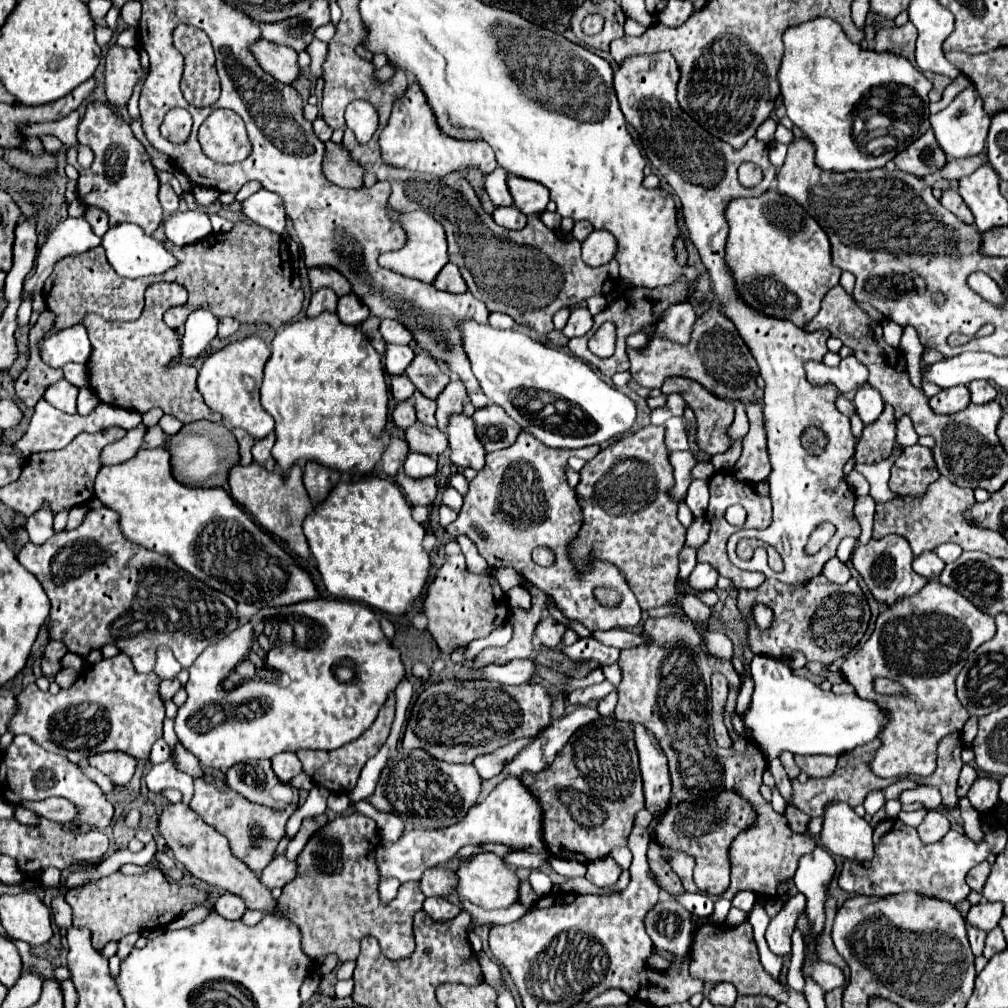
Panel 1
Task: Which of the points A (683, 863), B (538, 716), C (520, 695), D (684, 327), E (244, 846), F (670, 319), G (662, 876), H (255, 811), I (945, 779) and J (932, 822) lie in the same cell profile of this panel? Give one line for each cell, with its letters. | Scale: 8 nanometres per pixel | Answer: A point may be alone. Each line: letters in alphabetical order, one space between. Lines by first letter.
A
B C
D F
E H
G
I
J

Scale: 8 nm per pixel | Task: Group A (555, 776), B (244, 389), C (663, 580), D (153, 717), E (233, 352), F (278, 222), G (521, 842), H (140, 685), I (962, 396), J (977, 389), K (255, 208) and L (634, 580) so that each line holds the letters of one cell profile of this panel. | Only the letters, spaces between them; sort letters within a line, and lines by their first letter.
A
B E
C L
D H
F K
G
I
J

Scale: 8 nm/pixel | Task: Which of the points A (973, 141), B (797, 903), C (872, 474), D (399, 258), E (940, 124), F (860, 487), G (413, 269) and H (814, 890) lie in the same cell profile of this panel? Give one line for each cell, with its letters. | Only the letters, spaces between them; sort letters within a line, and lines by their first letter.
A E
B
C
D G
F
H

